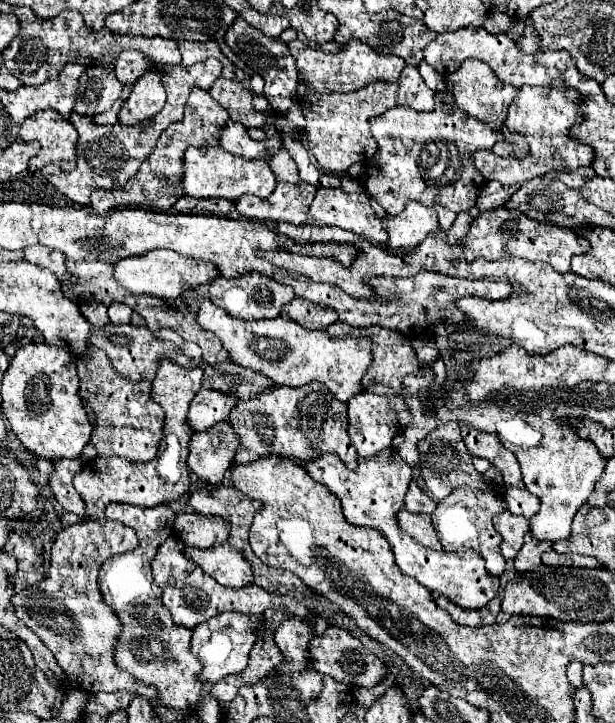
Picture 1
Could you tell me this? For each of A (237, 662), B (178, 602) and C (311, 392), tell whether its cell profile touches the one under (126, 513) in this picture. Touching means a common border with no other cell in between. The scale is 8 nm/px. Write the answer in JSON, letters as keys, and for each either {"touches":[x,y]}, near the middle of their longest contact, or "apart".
{"A":{"touches":[197,657]},"B":{"touches":[160,588]},"C":"apart"}

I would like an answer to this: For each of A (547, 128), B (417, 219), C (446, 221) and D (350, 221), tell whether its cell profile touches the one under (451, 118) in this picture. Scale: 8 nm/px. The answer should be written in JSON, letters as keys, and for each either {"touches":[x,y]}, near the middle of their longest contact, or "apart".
{"A":{"touches":[475,165]},"B":{"touches":[407,203]},"C":{"touches":[447,208]},"D":{"touches":[371,197]}}

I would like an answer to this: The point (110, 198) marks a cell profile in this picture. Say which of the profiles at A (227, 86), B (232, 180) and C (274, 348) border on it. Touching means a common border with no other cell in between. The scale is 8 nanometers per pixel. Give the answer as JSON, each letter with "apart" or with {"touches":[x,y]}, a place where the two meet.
{"A":{"touches":[219,104]},"B":{"touches":[183,160]},"C":"apart"}

